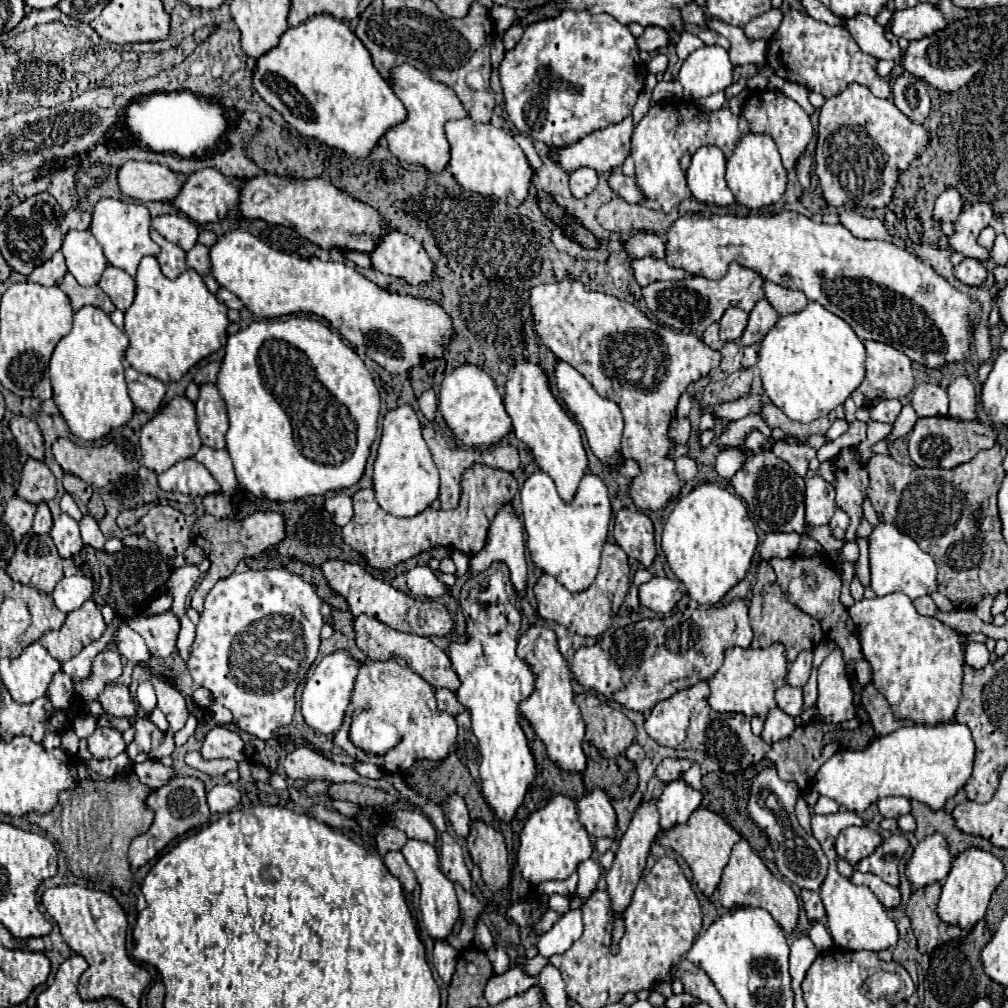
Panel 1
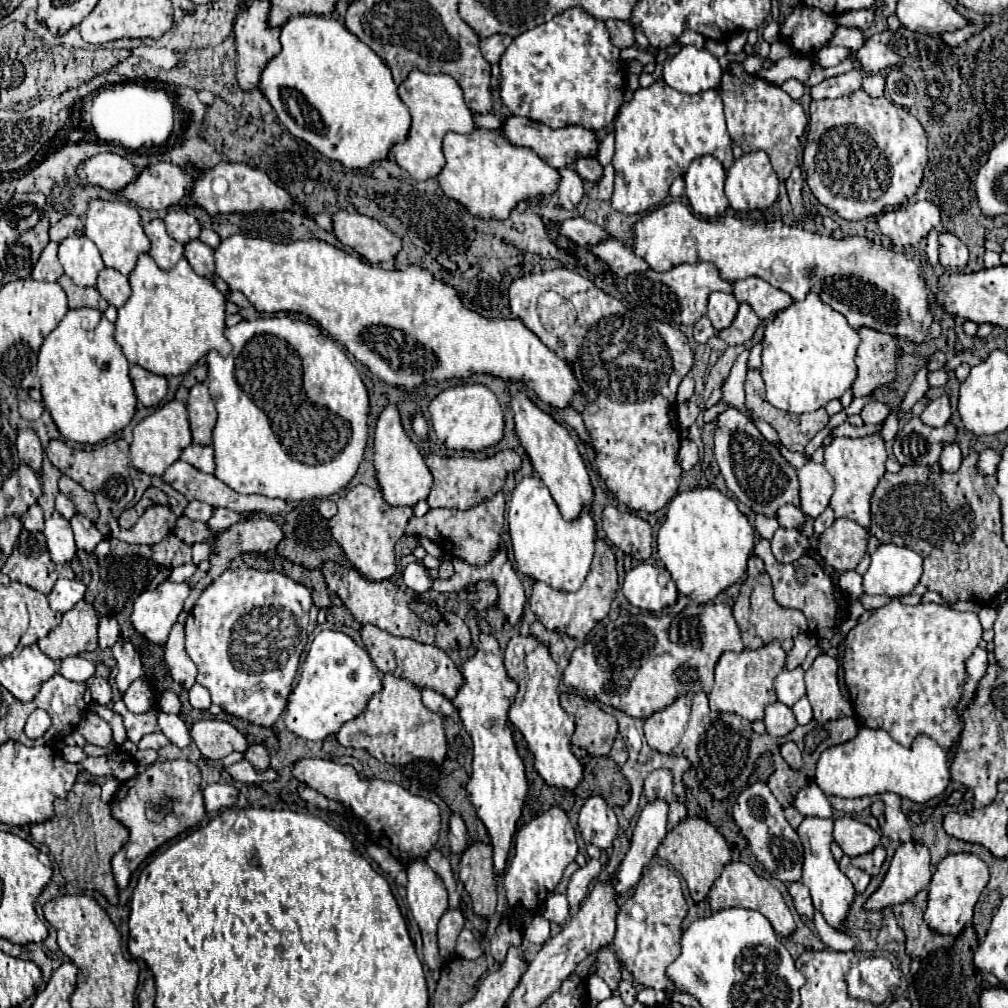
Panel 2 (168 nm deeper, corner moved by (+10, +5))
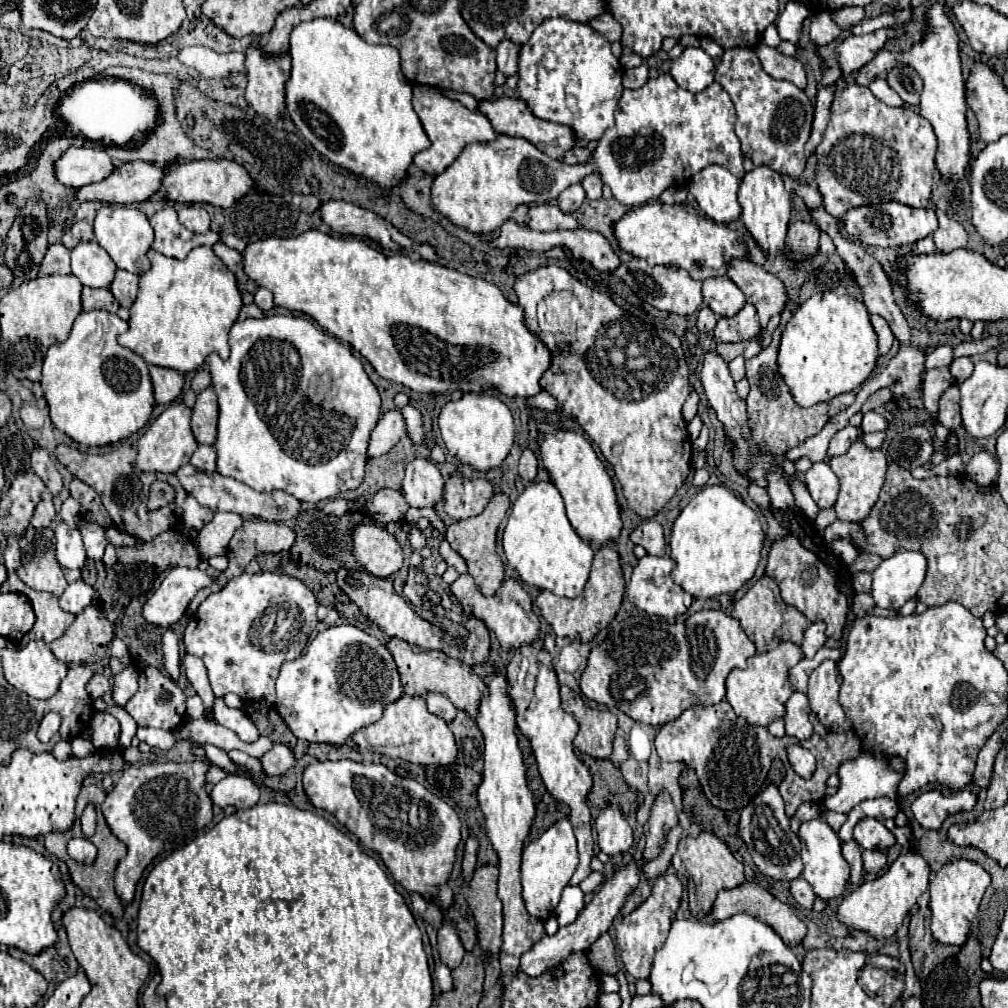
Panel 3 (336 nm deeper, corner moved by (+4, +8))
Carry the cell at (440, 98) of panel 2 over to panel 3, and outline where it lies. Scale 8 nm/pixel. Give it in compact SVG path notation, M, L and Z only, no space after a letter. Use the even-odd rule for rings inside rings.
M430 85L414 87L414 111L418 113L424 131L432 141L432 145L426 151L420 151L414 157L414 165L428 175L440 175L446 167L450 167L468 143L488 143L498 137L492 123L482 113L468 111L464 105L444 97L440 91L436 91L436 87Z

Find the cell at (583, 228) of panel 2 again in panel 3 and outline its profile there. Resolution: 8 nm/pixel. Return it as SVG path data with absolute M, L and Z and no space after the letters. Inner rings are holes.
M532 205L528 209L528 227L534 231L558 231L576 229L578 221L574 215L562 213L556 205Z

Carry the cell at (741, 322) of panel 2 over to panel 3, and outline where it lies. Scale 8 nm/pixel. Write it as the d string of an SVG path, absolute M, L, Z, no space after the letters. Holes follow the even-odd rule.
M746 303L742 311L738 311L734 317L720 317L714 327L714 339L718 343L738 343L748 341L760 331L758 315L752 303Z

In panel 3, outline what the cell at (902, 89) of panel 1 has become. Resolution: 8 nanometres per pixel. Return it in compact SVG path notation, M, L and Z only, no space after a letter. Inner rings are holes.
M898 65L888 71L886 75L888 85L908 103L908 105L918 105L920 103L920 93L922 93L922 79L912 71L908 65Z

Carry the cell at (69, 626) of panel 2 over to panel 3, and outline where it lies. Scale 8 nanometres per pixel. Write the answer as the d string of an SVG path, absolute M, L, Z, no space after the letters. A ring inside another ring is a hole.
M88 605L66 633L50 643L50 649L62 663L98 663L108 655L112 637L110 621L100 609Z

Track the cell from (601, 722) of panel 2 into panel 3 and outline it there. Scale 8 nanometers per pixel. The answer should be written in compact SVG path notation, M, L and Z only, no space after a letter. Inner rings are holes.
M566 685L560 687L560 695L562 709L570 713L580 725L580 731L574 739L574 747L596 759L608 759L612 753L612 739L618 727L616 715L610 713L608 709L598 711L588 707L584 699Z

